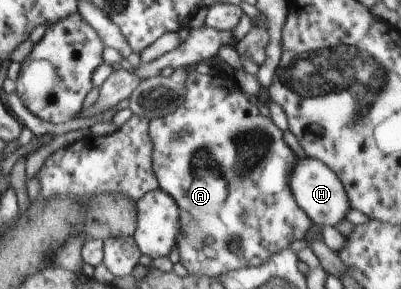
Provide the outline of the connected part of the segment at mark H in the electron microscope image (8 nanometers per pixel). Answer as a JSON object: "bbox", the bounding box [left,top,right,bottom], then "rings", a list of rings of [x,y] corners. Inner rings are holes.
{"bbox":[290,156,352,227],"rings":[[[310,156],[298,157],[298,161],[292,169],[292,175],[290,175],[290,191],[294,195],[294,201],[298,203],[298,207],[308,214],[315,225],[335,227],[352,210],[342,181],[334,175],[332,169],[324,165],[324,162]]]}

